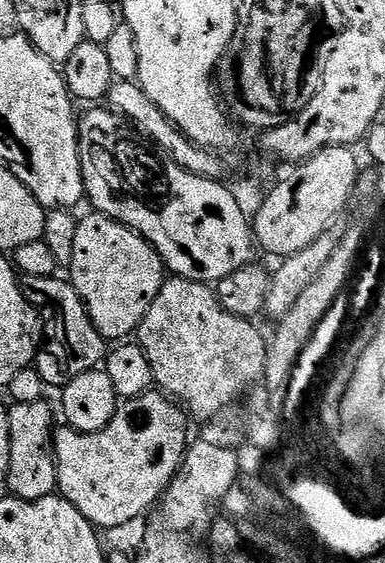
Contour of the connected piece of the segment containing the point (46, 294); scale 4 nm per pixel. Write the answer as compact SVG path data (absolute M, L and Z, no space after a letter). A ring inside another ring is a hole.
M31 276L22 277L20 284L29 303L37 307L38 311L45 313L46 310L49 313L49 323L43 326L44 342L35 359L35 368L39 376L43 376L46 387L63 388L75 380L75 376L83 376L83 372L98 369L107 357L107 339L101 335L99 328L95 328L72 282L61 276Z

